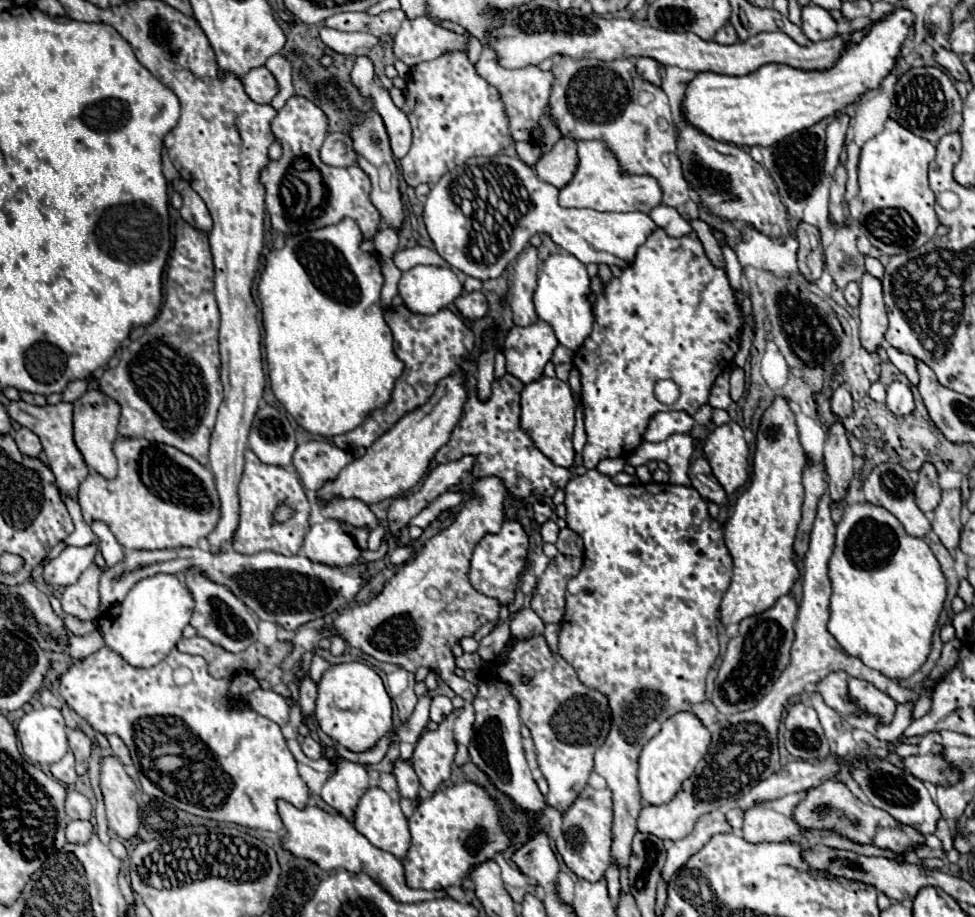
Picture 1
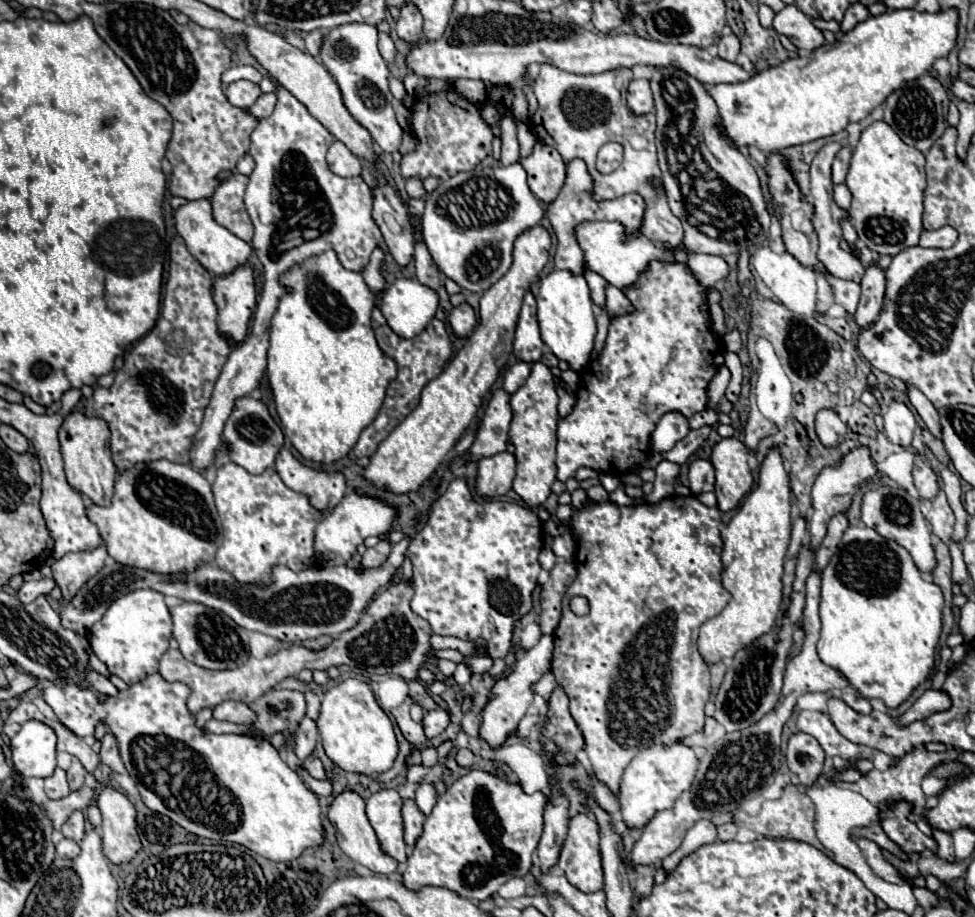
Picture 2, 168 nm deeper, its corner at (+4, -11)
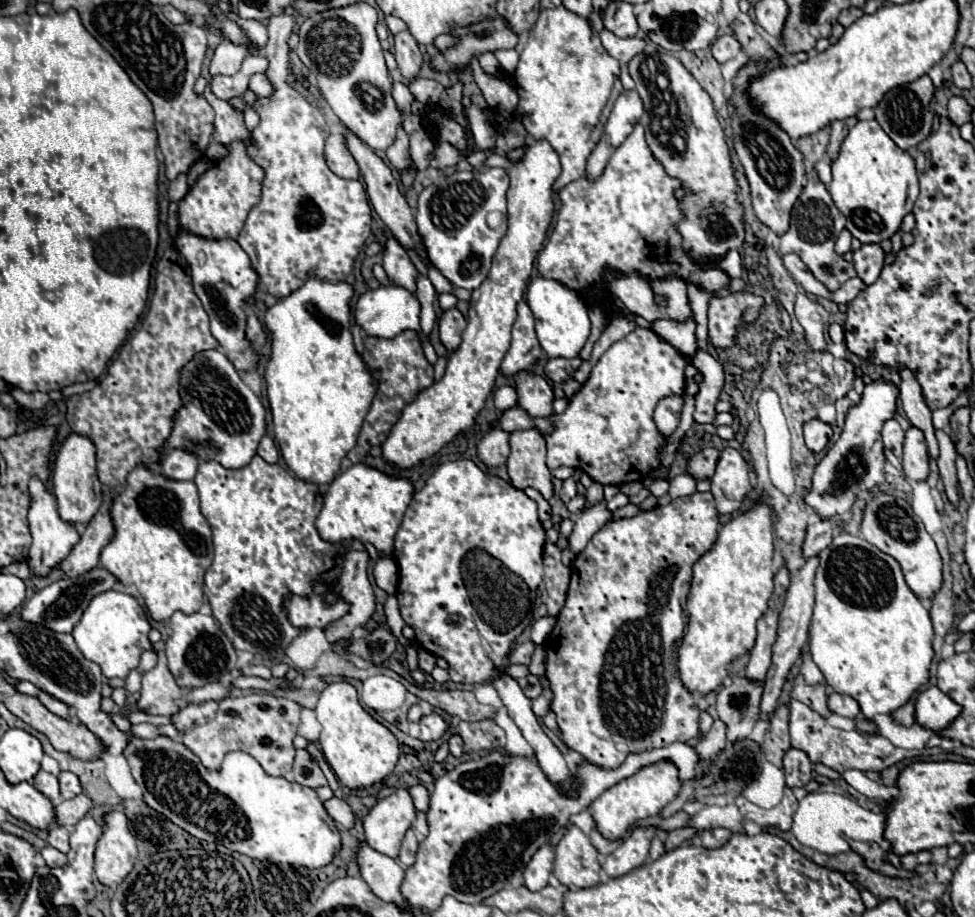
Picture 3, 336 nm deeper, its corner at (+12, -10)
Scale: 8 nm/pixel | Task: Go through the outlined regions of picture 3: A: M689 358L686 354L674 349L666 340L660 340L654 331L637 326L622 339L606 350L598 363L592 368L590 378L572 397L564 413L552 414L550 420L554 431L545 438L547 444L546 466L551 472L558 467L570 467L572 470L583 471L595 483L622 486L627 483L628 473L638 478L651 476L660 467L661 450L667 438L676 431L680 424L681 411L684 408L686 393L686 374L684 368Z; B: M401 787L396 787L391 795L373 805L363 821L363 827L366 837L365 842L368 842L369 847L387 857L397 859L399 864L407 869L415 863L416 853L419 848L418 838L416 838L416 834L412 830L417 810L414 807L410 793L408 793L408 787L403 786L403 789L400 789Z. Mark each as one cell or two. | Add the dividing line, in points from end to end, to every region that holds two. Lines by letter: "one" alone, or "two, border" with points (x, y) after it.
A: two, border (684, 392), (664, 396), (653, 409), (653, 421), (658, 431), (666, 438)
B: two, border (411, 829), (403, 836), (397, 858)

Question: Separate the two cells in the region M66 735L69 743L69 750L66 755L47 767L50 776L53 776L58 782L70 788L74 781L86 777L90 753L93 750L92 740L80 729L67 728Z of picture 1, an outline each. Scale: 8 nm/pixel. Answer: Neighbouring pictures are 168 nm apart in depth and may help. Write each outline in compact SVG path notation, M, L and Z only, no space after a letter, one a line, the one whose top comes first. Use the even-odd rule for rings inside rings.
M67 728L66 735L69 743L69 751L71 751L75 757L76 773L80 778L84 778L88 771L88 760L90 759L90 753L93 750L93 742L80 728Z
M69 750L60 761L47 767L47 771L50 776L53 776L58 782L63 783L63 785L68 788L74 786L70 785L70 783L74 783L74 781L79 781L80 779L80 776L78 776L75 770L74 754Z

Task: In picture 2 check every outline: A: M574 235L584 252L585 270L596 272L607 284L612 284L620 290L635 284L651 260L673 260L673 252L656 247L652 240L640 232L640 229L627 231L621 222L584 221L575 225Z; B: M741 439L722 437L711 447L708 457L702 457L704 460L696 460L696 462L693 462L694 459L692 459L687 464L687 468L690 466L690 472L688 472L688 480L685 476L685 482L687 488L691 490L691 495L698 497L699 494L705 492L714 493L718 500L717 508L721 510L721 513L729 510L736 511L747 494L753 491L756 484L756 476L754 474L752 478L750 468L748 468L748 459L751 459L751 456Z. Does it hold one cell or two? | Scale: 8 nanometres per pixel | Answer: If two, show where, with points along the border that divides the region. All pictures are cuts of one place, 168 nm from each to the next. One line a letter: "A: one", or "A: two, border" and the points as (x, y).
A: one
B: two, border (708, 457), (714, 471), (714, 492)

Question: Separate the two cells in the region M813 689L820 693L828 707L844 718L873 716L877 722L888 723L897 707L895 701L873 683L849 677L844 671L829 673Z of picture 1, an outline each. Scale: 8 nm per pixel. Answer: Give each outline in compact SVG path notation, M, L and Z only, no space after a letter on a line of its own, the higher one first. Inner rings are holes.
M844 671L829 673L813 689L820 693L824 703L834 711L837 711L840 716L844 718L867 718L869 713L865 710L860 710L857 700L852 700L849 696L848 678L849 675Z
M849 677L847 683L849 696L852 700L857 700L860 710L868 712L877 722L892 721L897 707L892 698L866 680Z

